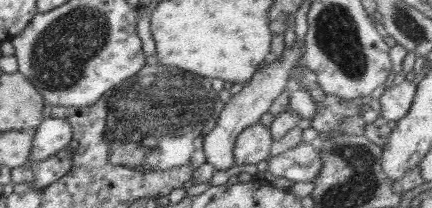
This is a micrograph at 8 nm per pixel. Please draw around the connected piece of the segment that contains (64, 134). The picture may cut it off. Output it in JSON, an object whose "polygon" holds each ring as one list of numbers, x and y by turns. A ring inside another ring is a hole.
{"polygon":[[48,119,42,121,34,129,29,162,52,157,62,149,66,149,73,139,68,120]]}

